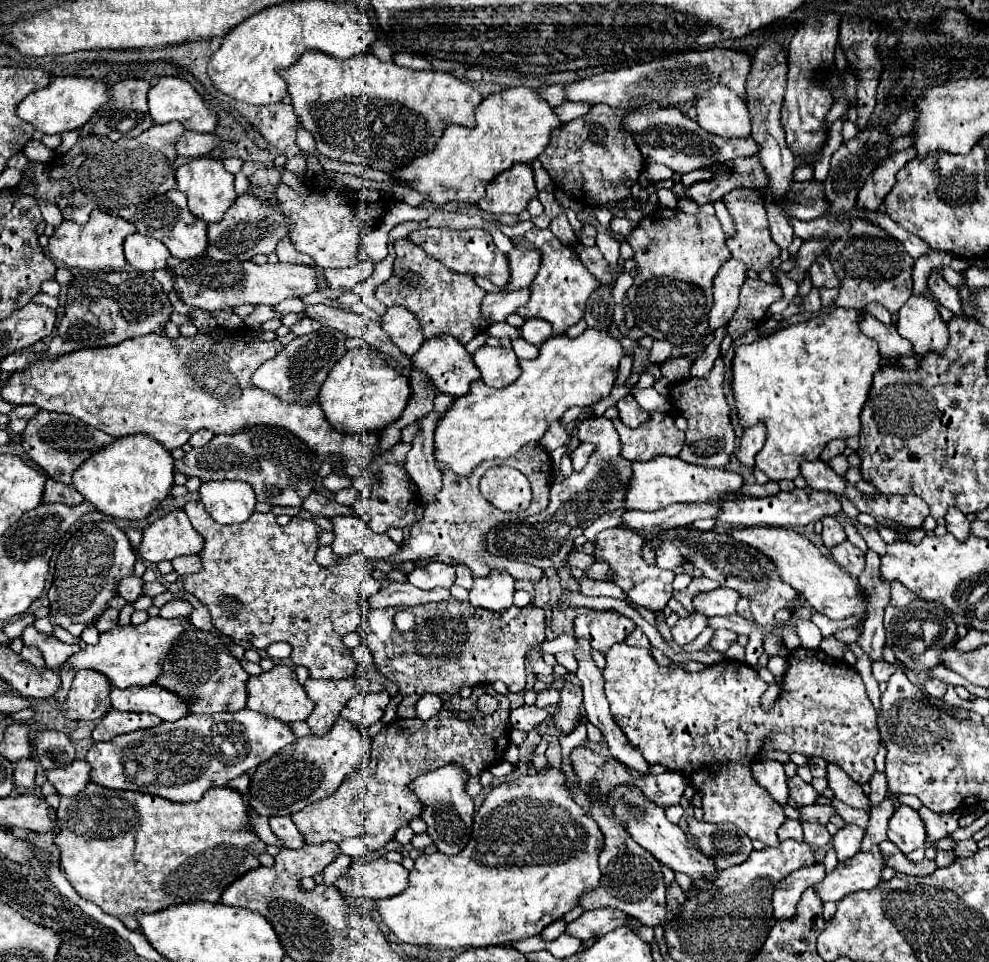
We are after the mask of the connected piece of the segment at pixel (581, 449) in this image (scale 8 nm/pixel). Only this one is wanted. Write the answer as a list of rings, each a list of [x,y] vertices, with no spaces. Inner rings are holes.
[[[580,443],[580,445],[572,451],[574,471],[580,471],[580,469],[586,465],[586,461],[588,461],[588,457],[590,457],[592,451],[594,451],[594,445],[590,445],[590,443]]]

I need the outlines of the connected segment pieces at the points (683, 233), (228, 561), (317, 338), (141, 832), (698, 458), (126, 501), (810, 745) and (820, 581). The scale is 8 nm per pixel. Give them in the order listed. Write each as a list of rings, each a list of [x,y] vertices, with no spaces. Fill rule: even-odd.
[[[656,209],[644,215],[642,223],[630,231],[628,243],[634,249],[636,267],[640,273],[634,277],[634,287],[628,291],[630,307],[636,319],[636,325],[654,339],[666,339],[672,345],[684,345],[686,341],[702,339],[706,333],[706,321],[712,301],[712,279],[720,265],[730,257],[726,247],[726,235],[720,227],[720,221],[710,215],[686,215],[672,209]]]
[[[200,501],[186,503],[184,511],[188,513],[194,529],[204,537],[204,549],[200,551],[202,571],[196,575],[184,577],[184,587],[200,603],[210,609],[214,627],[224,633],[230,641],[246,643],[254,649],[266,649],[274,641],[286,641],[292,645],[292,663],[304,665],[312,679],[348,679],[356,673],[358,663],[352,657],[352,651],[344,645],[342,637],[350,631],[356,631],[362,623],[360,609],[360,585],[362,579],[372,571],[372,559],[362,553],[352,557],[342,557],[336,567],[320,567],[316,563],[316,547],[322,529],[314,521],[294,517],[288,525],[278,525],[274,513],[254,513],[246,523],[240,525],[218,525],[204,509]]]
[[[320,327],[318,331],[312,331],[308,335],[296,337],[274,359],[266,361],[254,373],[254,385],[282,397],[282,401],[306,401],[306,403],[314,401],[334,363],[340,357],[344,357],[344,353],[348,351],[346,339],[348,337],[344,333],[338,333],[336,329],[326,329],[326,327]]]
[[[90,783],[82,793],[74,795],[74,797],[62,797],[60,807],[56,809],[58,815],[58,835],[56,835],[56,843],[62,849],[62,871],[68,877],[68,881],[72,883],[72,887],[78,891],[78,895],[82,899],[88,899],[92,903],[96,903],[102,911],[118,917],[128,929],[138,931],[138,921],[136,921],[136,911],[144,911],[144,913],[156,913],[162,911],[170,905],[180,905],[180,903],[188,903],[188,901],[212,901],[218,903],[222,893],[226,891],[228,885],[232,885],[238,877],[242,877],[244,873],[260,867],[258,857],[262,853],[266,853],[268,845],[260,841],[260,837],[252,831],[252,823],[250,823],[250,805],[246,803],[246,799],[236,791],[236,789],[210,789],[204,793],[204,797],[196,803],[186,803],[186,805],[178,805],[176,801],[166,801],[164,797],[150,797],[148,793],[138,793],[138,791],[114,791],[114,789],[104,789],[100,785]]]
[[[718,357],[706,379],[688,377],[670,387],[672,405],[676,409],[680,407],[680,415],[684,415],[688,421],[686,443],[678,455],[686,463],[706,465],[706,467],[726,467],[734,455],[736,435],[730,421],[730,407],[724,395],[724,379],[726,379],[726,365],[724,365],[724,359]]]
[[[148,435],[120,437],[94,453],[78,473],[74,473],[72,485],[96,507],[96,511],[116,519],[140,521],[156,511],[170,495],[170,489],[174,487],[174,459],[170,451],[162,449],[162,445]]]
[[[626,643],[612,645],[606,653],[604,693],[610,703],[610,713],[630,745],[636,747],[648,763],[664,765],[668,771],[682,773],[688,783],[702,795],[702,811],[706,823],[734,823],[750,839],[758,839],[768,847],[776,847],[778,827],[786,819],[784,807],[776,803],[766,789],[752,777],[752,761],[760,759],[764,751],[802,753],[806,757],[822,757],[828,763],[842,767],[858,785],[868,783],[878,753],[876,711],[866,695],[858,671],[842,659],[832,659],[820,651],[804,647],[792,649],[786,657],[788,669],[780,687],[780,697],[764,711],[760,697],[764,695],[764,681],[758,671],[744,661],[724,659],[708,665],[702,671],[688,673],[680,667],[662,667],[644,647],[630,647]]]
[[[744,527],[744,529],[732,529],[730,535],[736,541],[744,541],[752,545],[754,549],[766,553],[778,567],[778,573],[782,581],[790,583],[794,589],[798,589],[810,607],[820,611],[822,615],[830,619],[846,619],[846,617],[858,617],[858,621],[866,621],[868,617],[868,599],[862,591],[862,587],[834,561],[822,555],[818,547],[814,547],[808,537],[794,533],[792,529],[782,527]]]

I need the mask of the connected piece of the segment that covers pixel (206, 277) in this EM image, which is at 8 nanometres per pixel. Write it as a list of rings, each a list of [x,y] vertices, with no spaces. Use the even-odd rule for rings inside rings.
[[[170,257],[168,267],[176,275],[174,289],[178,297],[192,307],[200,309],[230,309],[240,305],[278,305],[290,297],[310,295],[318,291],[318,271],[310,265],[286,265],[266,263],[256,265],[254,261],[214,261],[212,257],[196,257],[178,261]]]

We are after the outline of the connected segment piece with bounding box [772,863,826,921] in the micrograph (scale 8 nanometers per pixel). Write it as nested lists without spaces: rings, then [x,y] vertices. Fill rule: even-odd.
[[[816,863],[812,867],[802,867],[784,881],[780,881],[774,887],[772,893],[772,909],[774,909],[774,919],[794,919],[796,905],[802,897],[802,893],[814,885],[814,881],[822,881],[826,877],[824,865]]]

